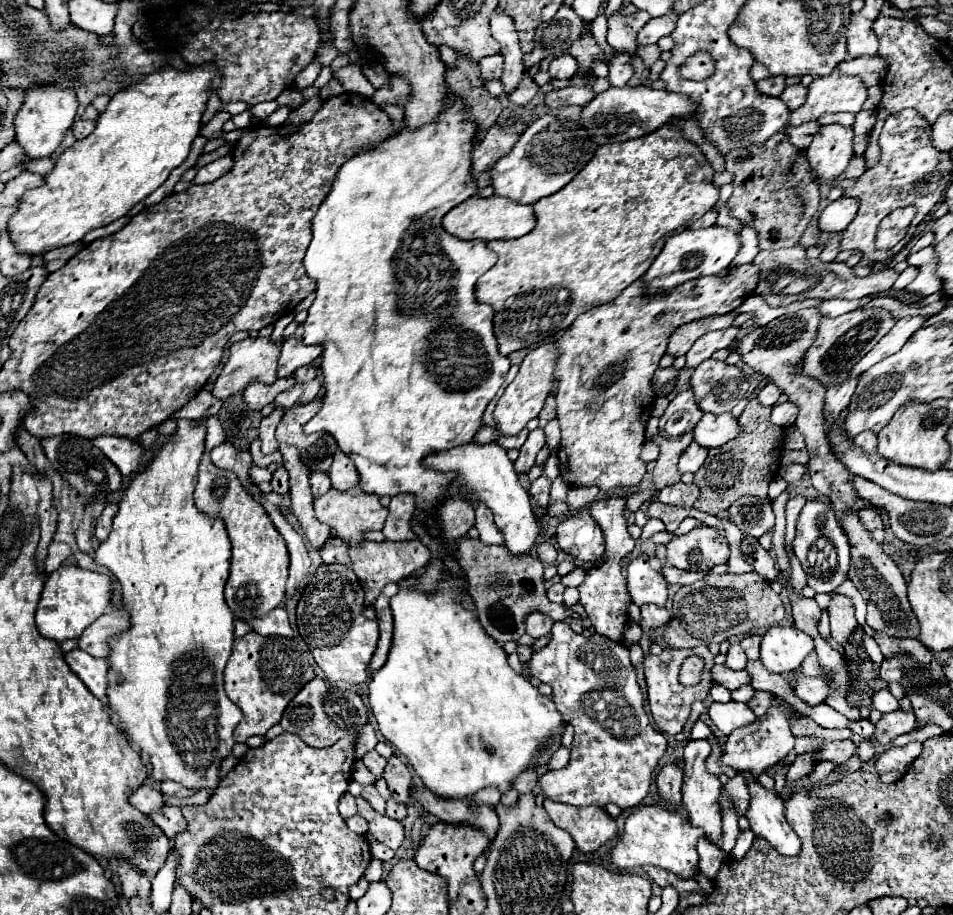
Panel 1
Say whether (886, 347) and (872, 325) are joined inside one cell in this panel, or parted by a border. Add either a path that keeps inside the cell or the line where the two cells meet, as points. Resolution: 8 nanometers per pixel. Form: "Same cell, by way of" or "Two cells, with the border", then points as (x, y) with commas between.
Two cells, with the border (851, 370), (872, 348), (878, 345), (878, 342), (888, 334), (897, 321)

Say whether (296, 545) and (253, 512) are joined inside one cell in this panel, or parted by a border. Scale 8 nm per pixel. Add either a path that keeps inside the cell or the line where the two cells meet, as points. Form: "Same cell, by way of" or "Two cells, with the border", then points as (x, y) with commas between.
Two cells, with the border (246, 486), (248, 494), (264, 508), (268, 518), (270, 518), (276, 530), (285, 540), (289, 554), (286, 598)

